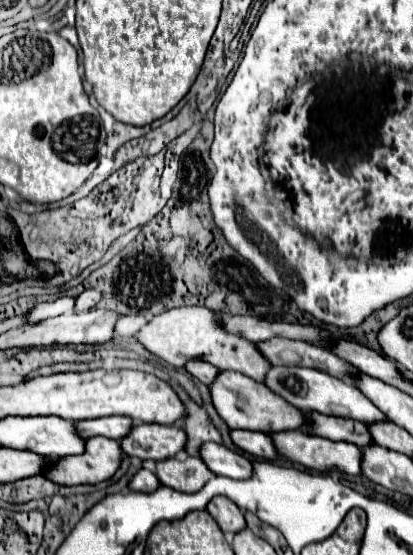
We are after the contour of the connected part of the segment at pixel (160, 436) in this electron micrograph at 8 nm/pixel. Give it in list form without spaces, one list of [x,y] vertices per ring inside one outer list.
[[[136,424],[122,440],[122,450],[128,456],[138,456],[142,460],[174,458],[184,446],[186,432],[182,432],[182,428],[160,424]]]

